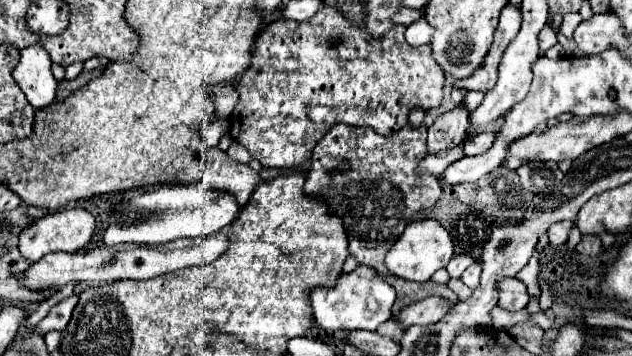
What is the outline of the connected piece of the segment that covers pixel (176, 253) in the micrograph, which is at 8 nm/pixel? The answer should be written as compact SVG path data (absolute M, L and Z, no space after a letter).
M224 231L212 233L206 237L196 239L174 239L160 245L144 245L144 243L122 243L114 247L96 247L84 253L48 253L42 261L34 263L26 273L20 275L20 281L32 289L46 289L54 287L56 291L62 289L70 281L104 281L114 283L120 279L152 279L176 269L212 263L228 249L228 235Z

